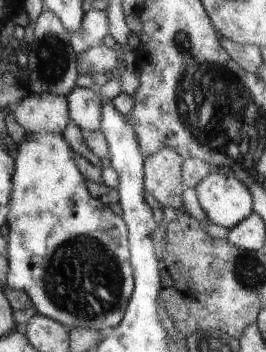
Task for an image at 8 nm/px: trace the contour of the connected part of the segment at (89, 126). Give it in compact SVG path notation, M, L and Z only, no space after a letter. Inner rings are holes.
M78 85L74 86L68 95L71 104L72 122L82 132L96 132L100 130L103 120L100 120L100 98L94 94L94 90Z

